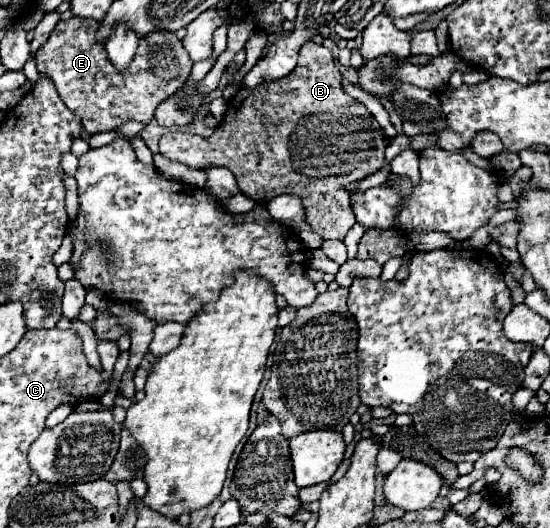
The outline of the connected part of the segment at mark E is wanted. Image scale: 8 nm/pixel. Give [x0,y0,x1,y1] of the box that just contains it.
[34,16,192,134]

